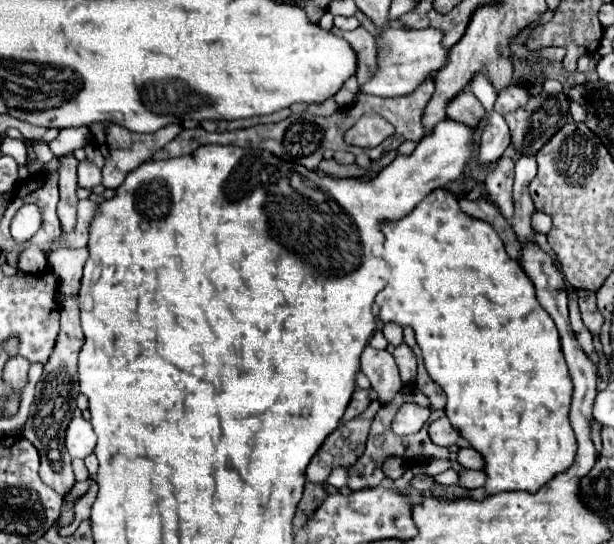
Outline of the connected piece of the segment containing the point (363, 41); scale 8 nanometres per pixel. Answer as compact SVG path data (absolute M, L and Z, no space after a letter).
M358 26L356 30L350 30L350 32L332 28L332 32L340 38L344 38L352 46L352 50L356 52L356 58L358 58L358 70L356 70L358 84L366 82L366 78L370 78L370 74L374 74L374 62L376 62L374 36L368 34L362 26Z

